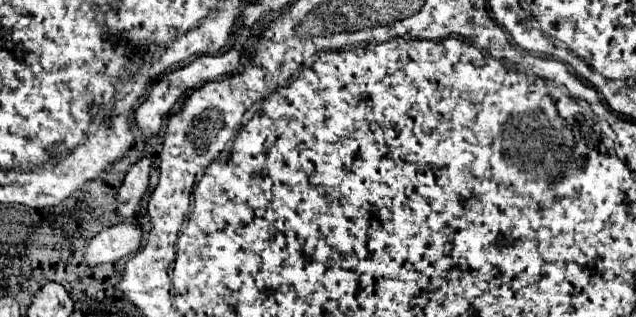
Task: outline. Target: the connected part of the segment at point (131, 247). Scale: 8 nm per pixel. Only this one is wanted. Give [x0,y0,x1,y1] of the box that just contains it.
[85,222,141,266]

